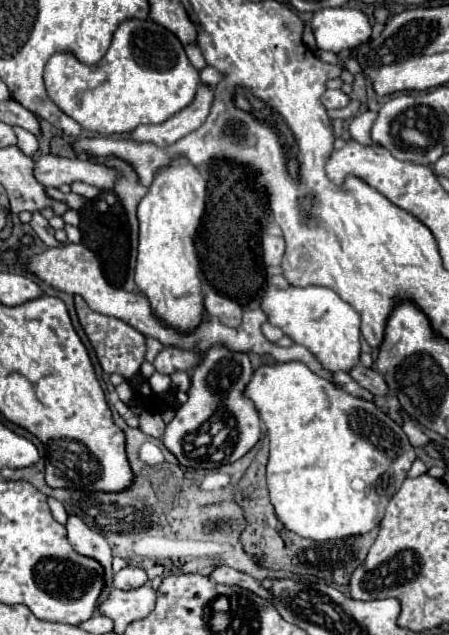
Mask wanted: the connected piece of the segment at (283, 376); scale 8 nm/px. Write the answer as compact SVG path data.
M298 361L260 365L246 385L244 395L256 405L270 439L270 459L266 467L270 501L286 529L300 537L328 541L366 533L382 521L388 501L416 461L414 447L406 433L388 413L374 401L356 399L338 389Z

